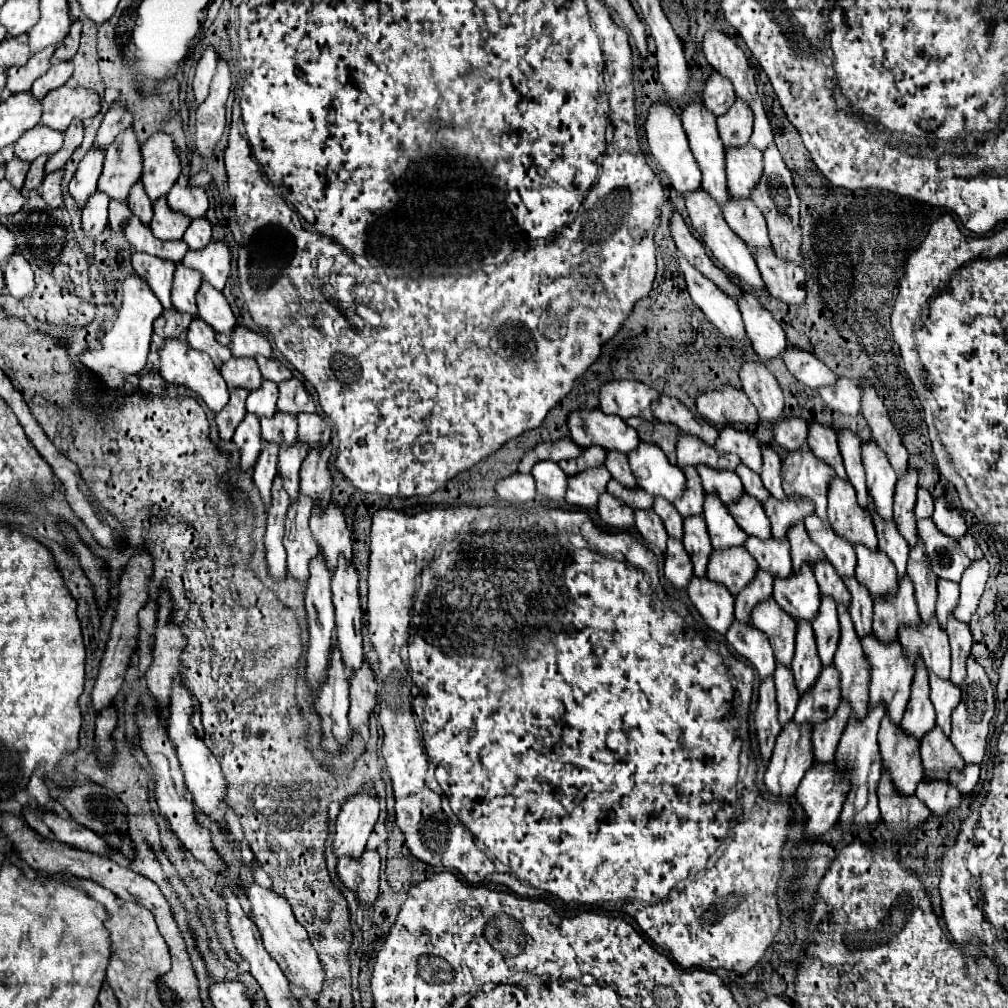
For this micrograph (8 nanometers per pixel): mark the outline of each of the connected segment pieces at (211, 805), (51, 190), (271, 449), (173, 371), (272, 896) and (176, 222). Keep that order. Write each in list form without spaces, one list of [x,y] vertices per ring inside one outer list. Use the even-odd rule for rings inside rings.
[[[174,685],[172,701],[170,701],[170,717],[168,717],[168,737],[178,751],[178,759],[180,759],[184,777],[186,777],[186,787],[192,793],[194,803],[200,807],[202,813],[206,813],[206,817],[212,823],[216,823],[220,829],[224,829],[228,825],[226,811],[230,809],[224,803],[224,799],[226,799],[226,779],[224,779],[224,773],[220,769],[218,759],[210,753],[210,749],[204,745],[204,741],[200,741],[194,735],[194,729],[190,725],[190,713],[192,713],[192,699],[190,699],[188,691],[182,689],[182,685]]]
[[[58,169],[58,171],[54,171],[54,173],[48,173],[48,175],[44,177],[44,181],[42,181],[40,193],[42,193],[42,197],[46,199],[46,203],[48,203],[50,207],[58,207],[58,205],[64,203],[62,187],[60,187],[62,175],[64,175],[64,169]]]
[[[264,441],[262,453],[258,455],[258,461],[254,465],[254,483],[258,485],[262,501],[266,507],[270,507],[270,487],[272,487],[272,479],[276,475],[278,449],[280,449],[280,445]]]
[[[170,339],[170,341],[164,341],[164,347],[158,349],[158,355],[160,355],[160,375],[166,381],[184,383],[186,387],[196,391],[202,397],[202,401],[216,413],[226,405],[226,401],[228,401],[228,385],[222,379],[216,365],[212,363],[212,359],[208,357],[208,353],[192,349],[182,339]]]
[[[256,861],[254,863],[244,863],[244,871],[242,871],[242,883],[246,885],[246,897],[252,905],[252,915],[254,915],[254,923],[262,933],[262,941],[266,951],[276,959],[276,963],[280,965],[280,969],[284,971],[284,975],[288,977],[288,981],[296,987],[302,987],[308,997],[312,1001],[316,1001],[318,993],[322,991],[322,983],[324,983],[324,967],[318,959],[318,953],[314,951],[314,947],[310,945],[308,933],[306,929],[296,921],[288,901],[280,895],[276,895],[272,889],[264,889],[254,881],[254,869],[256,869]]]
[[[160,197],[154,201],[154,217],[150,221],[150,229],[158,239],[162,239],[162,241],[182,239],[190,221],[192,219],[188,215],[172,211],[166,197]]]

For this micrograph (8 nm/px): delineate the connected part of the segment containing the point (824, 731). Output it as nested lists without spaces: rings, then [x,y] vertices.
[[[840,701],[838,709],[834,711],[832,717],[826,721],[814,725],[812,731],[812,743],[814,743],[814,755],[820,761],[832,761],[838,741],[842,737],[842,729],[846,725],[846,719],[850,717],[850,705],[846,701]]]

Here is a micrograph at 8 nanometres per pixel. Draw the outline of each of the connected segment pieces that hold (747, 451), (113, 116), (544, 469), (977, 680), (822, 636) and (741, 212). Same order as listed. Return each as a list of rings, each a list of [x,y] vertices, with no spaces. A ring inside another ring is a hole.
[[[724,427],[718,433],[718,441],[714,445],[718,453],[738,453],[742,463],[752,471],[760,473],[762,467],[762,453],[756,437],[748,431],[738,431],[734,427]]]
[[[112,105],[108,109],[108,113],[104,115],[104,121],[102,121],[100,129],[98,129],[96,145],[106,149],[106,145],[110,145],[110,141],[114,141],[114,137],[122,129],[128,129],[130,125],[132,125],[132,113],[122,105]]]
[[[538,461],[532,467],[532,477],[536,481],[536,491],[550,499],[564,499],[566,493],[566,473],[554,461]]]
[[[968,655],[966,657],[966,677],[962,681],[962,699],[952,711],[952,733],[950,733],[950,741],[960,751],[960,755],[964,757],[966,763],[982,763],[994,709],[996,709],[996,703],[994,703],[994,691],[992,691],[990,679],[988,679],[986,671],[976,663],[976,659],[972,655]]]
[[[832,597],[820,599],[820,609],[818,609],[816,617],[812,619],[812,629],[816,635],[816,645],[818,645],[822,665],[830,665],[834,651],[838,647],[838,637],[840,637],[836,603]]]
[[[732,195],[728,197],[726,205],[722,205],[722,215],[730,229],[746,241],[748,247],[770,247],[768,239],[768,229],[766,221],[762,217],[762,211],[754,205],[750,199],[734,199]]]

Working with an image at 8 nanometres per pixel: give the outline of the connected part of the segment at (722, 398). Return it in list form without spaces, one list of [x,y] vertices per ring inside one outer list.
[[[722,385],[714,391],[706,391],[696,399],[698,413],[716,423],[716,425],[728,425],[728,423],[744,423],[744,425],[756,425],[758,413],[746,393],[742,389],[736,389],[732,385]]]

